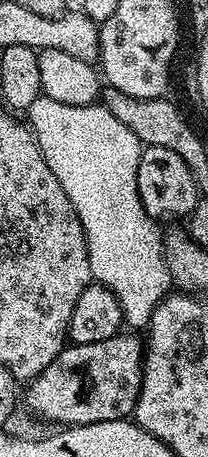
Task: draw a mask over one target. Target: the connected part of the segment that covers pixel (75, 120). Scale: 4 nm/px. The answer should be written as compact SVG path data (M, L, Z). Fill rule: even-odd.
M42 95L35 99L35 103L31 103L27 110L27 121L43 151L43 159L47 159L47 167L51 167L51 171L55 171L55 179L63 183L63 191L67 191L67 199L71 199L83 223L93 281L112 291L124 324L130 330L144 330L155 307L170 292L171 282L165 263L163 236L157 230L158 222L150 219L141 206L137 190L142 141L101 103L68 105Z

